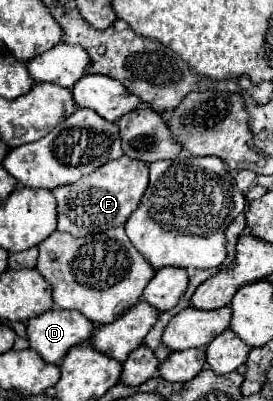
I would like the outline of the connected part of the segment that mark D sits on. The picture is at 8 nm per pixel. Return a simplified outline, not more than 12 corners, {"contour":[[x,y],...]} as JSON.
{"contour":[[74,310],[28,320],[30,348],[58,364],[92,336],[94,324]]}

